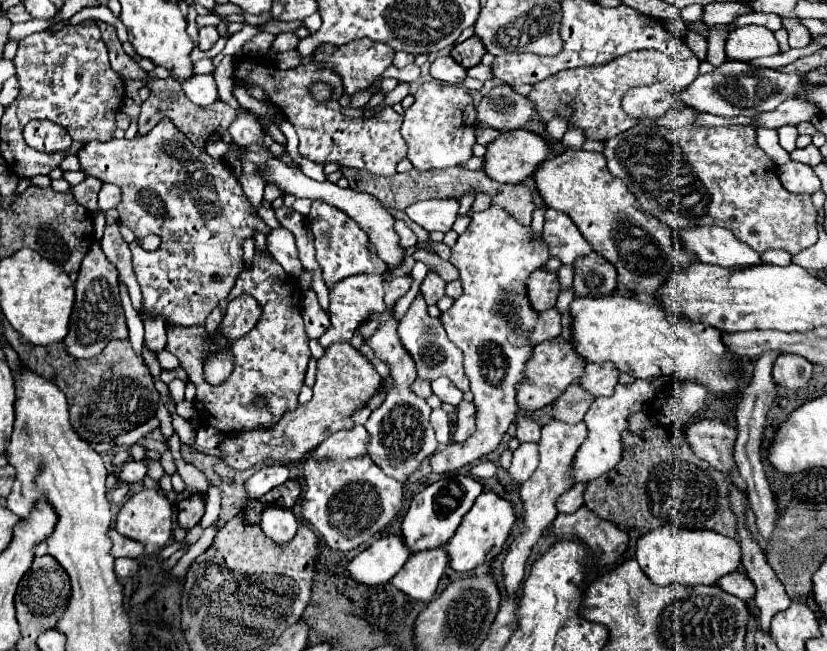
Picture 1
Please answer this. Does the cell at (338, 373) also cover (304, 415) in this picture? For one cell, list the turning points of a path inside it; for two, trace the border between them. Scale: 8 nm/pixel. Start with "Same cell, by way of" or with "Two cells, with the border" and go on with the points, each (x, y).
Same cell, by way of (329, 399)

